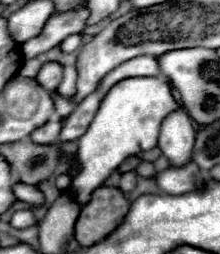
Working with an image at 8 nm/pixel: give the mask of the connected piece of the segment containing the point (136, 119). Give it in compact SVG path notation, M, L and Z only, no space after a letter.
M130 77L116 83L90 123L88 131L78 139L76 173L70 189L66 191L74 203L86 205L96 187L100 187L120 165L132 155L140 155L158 145L158 129L162 121L180 109L180 103L172 97L170 85L162 77Z

